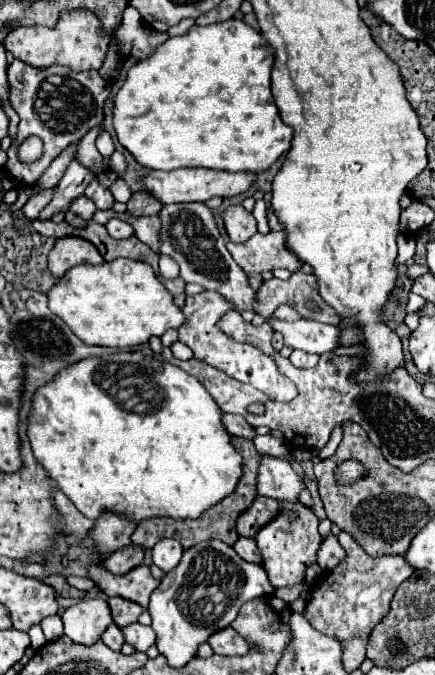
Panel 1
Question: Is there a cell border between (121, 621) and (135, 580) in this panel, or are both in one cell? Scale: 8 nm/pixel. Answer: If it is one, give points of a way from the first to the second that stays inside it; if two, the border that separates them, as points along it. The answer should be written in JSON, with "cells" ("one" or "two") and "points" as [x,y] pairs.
{"cells":"two","points":[[106,598],[120,596],[124,599],[134,601],[135,604],[142,605],[143,608],[147,608]]}

